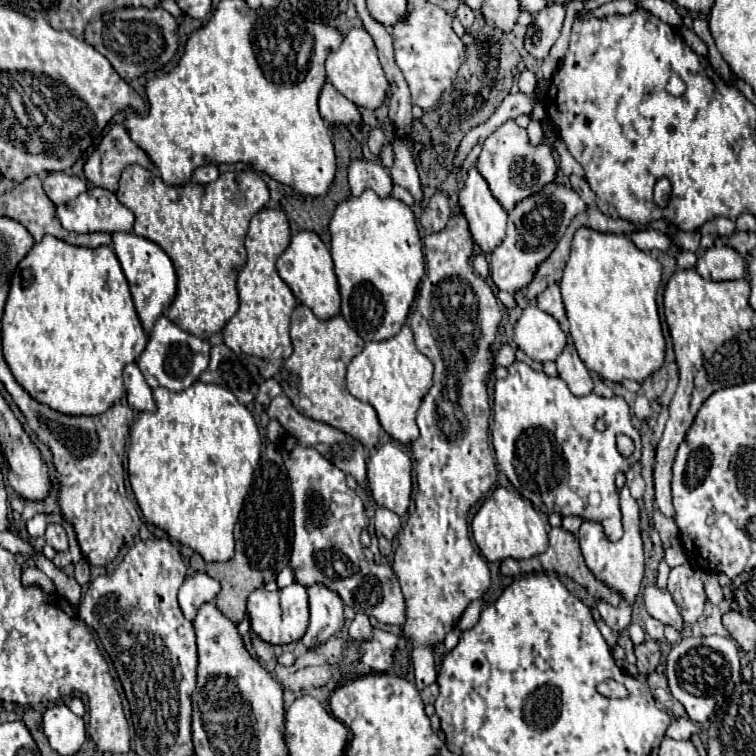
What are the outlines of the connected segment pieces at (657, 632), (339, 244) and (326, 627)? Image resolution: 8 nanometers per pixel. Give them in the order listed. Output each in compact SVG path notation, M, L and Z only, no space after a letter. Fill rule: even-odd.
M647 618L645 620L645 632L653 640L663 640L663 624L661 622L655 622L655 618Z
M365 190L361 196L337 206L329 232L341 290L341 316L365 342L393 338L405 324L417 286L425 274L413 210L393 196L379 198L373 190Z
M315 584L309 588L309 608L311 622L303 636L303 644L313 650L343 628L343 600L329 588Z

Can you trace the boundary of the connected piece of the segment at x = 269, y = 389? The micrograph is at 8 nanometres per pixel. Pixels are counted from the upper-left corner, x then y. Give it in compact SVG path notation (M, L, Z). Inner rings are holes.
M271 378L271 380L265 380L261 386L259 386L259 394L257 394L257 400L263 404L263 406L267 406L275 396L279 396L281 394L281 386L279 386L279 382L275 380L275 378Z

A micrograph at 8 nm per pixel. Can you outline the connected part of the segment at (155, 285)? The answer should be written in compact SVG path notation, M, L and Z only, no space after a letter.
M117 232L113 234L113 250L121 262L121 268L129 280L133 302L139 314L139 320L143 324L143 330L149 334L151 326L155 324L155 318L171 306L171 298L175 298L175 286L177 286L177 276L173 262L169 256L151 240L141 238L133 232Z

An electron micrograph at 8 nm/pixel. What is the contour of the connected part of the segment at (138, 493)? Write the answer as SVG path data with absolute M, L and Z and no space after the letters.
M195 382L185 392L155 388L153 400L157 412L141 412L131 428L127 449L129 482L141 514L147 522L165 530L171 540L199 552L205 562L227 562L235 546L233 528L261 456L261 436L255 418L229 390L215 384Z

